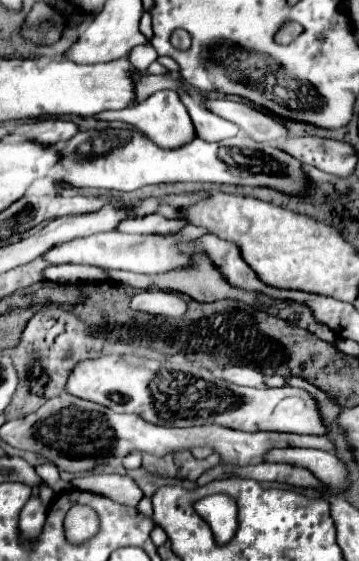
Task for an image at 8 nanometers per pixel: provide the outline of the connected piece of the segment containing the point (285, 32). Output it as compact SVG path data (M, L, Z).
M286 22L278 32L276 32L276 36L274 36L274 40L278 42L278 44L290 44L296 36L300 36L302 34L302 26L300 24L296 24L296 22Z

